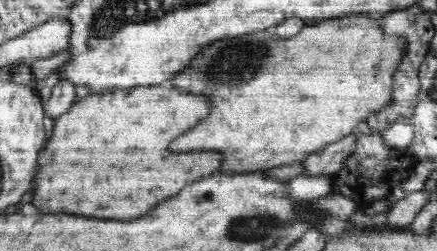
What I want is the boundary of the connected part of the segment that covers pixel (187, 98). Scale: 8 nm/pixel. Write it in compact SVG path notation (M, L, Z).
M161 84L137 86L132 88L109 89L89 94L71 105L65 115L59 116L53 131L53 137L47 143L47 149L39 155L39 171L35 177L35 195L33 205L41 213L73 213L85 217L99 219L133 219L147 213L155 203L161 203L181 187L189 183L209 177L219 171L221 155L213 153L171 153L169 143L177 139L177 135L189 131L201 115L205 115L205 99L197 99L197 95L185 95L175 87L167 89Z

